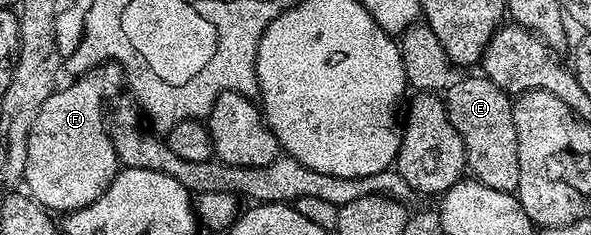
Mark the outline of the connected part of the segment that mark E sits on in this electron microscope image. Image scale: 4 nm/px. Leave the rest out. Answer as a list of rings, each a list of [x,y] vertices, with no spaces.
[[[485,76],[478,78],[462,78],[451,81],[444,90],[444,101],[448,120],[452,120],[452,128],[460,132],[460,140],[464,140],[466,165],[469,173],[479,182],[488,184],[488,188],[496,188],[500,192],[517,191],[520,184],[520,164],[518,163],[518,141],[516,140],[516,124],[514,123],[514,104],[511,95],[506,94],[496,84],[492,84]]]

